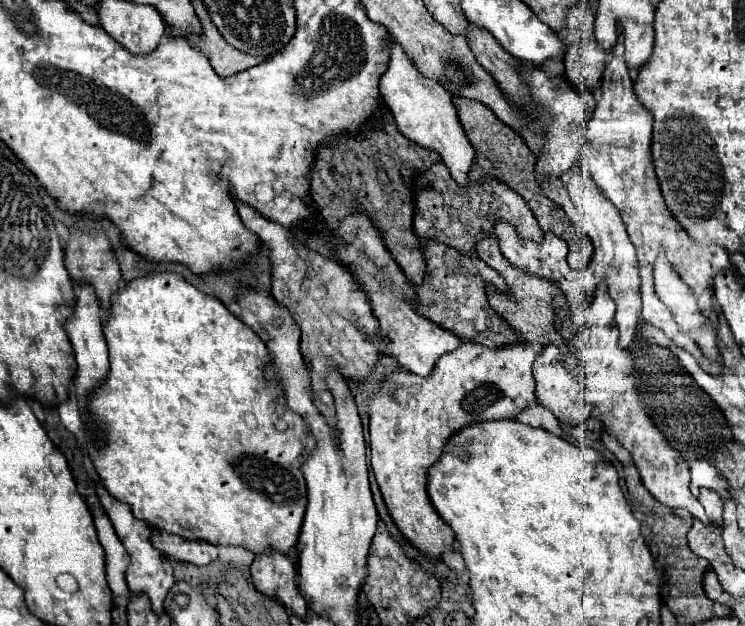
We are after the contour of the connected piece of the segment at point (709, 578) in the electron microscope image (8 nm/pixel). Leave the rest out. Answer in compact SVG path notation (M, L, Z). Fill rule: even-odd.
M708 571L708 575L704 577L704 591L710 599L720 599L724 595L724 589L722 589L714 571Z

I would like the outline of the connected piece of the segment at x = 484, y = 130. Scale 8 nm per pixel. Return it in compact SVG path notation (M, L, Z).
M454 97L454 103L456 103L456 109L458 109L460 123L462 123L470 143L476 149L476 161L474 161L474 167L470 171L470 181L480 181L484 177L494 177L494 179L502 181L504 185L508 185L512 191L516 191L528 203L528 207L532 209L540 229L544 233L550 231L550 233L554 233L556 237L560 237L560 239L564 239L568 243L568 247L570 247L570 253L568 253L570 267L576 269L576 271L584 271L588 267L590 259L592 259L592 241L584 231L574 227L574 223L566 217L566 213L554 201L550 201L540 191L540 183L538 183L538 179L534 175L536 157L528 149L524 139L514 129L510 129L506 123L502 123L486 105L478 103L478 101L464 99L464 97Z

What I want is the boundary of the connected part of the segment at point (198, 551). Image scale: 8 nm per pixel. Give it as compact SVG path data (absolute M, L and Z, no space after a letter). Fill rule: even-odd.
M154 531L152 543L166 557L176 561L188 561L194 565L208 565L218 559L218 547L206 541L190 541L178 535L170 535L166 531Z

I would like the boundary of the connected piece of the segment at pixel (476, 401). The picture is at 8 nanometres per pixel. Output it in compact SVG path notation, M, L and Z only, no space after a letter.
M462 341L462 345L446 353L434 367L432 377L418 377L414 373L398 371L382 381L376 397L370 401L370 447L372 447L372 469L382 491L386 509L400 529L402 537L408 539L422 555L428 559L442 559L444 553L454 551L454 531L444 523L444 519L434 509L426 483L430 467L440 459L446 441L458 433L460 429L480 423L480 421L494 421L494 419L516 419L520 411L524 411L530 403L536 401L534 397L534 375L532 363L540 349L532 343L514 343L502 349L488 349L474 341Z

